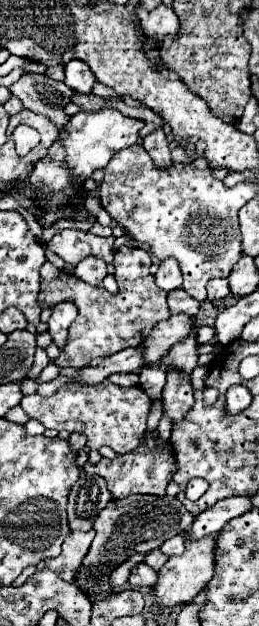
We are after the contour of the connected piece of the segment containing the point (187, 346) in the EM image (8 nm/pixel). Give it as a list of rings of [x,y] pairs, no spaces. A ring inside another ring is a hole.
[[[191,330],[189,336],[185,336],[183,340],[179,340],[175,344],[175,348],[171,348],[171,352],[167,354],[167,360],[163,360],[163,364],[157,364],[161,368],[179,368],[185,374],[191,374],[191,370],[197,366],[197,352],[199,344],[197,344],[197,330]]]

